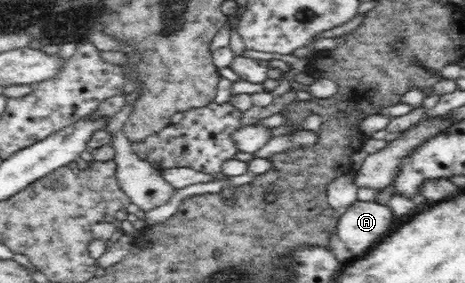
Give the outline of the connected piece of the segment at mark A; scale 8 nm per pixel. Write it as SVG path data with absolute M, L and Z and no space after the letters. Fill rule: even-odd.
M358 200L343 210L334 230L352 253L362 255L402 225L402 219L388 205Z

